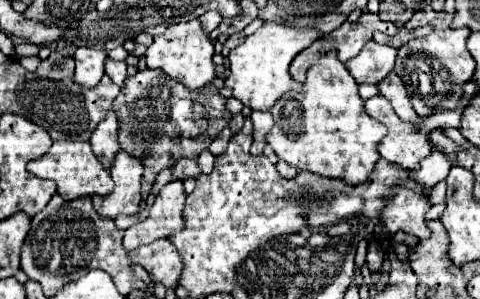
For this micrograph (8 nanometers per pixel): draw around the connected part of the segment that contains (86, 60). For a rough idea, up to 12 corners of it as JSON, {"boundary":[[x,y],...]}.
{"boundary":[[76,50],[74,80],[92,88],[104,76],[106,50]]}

